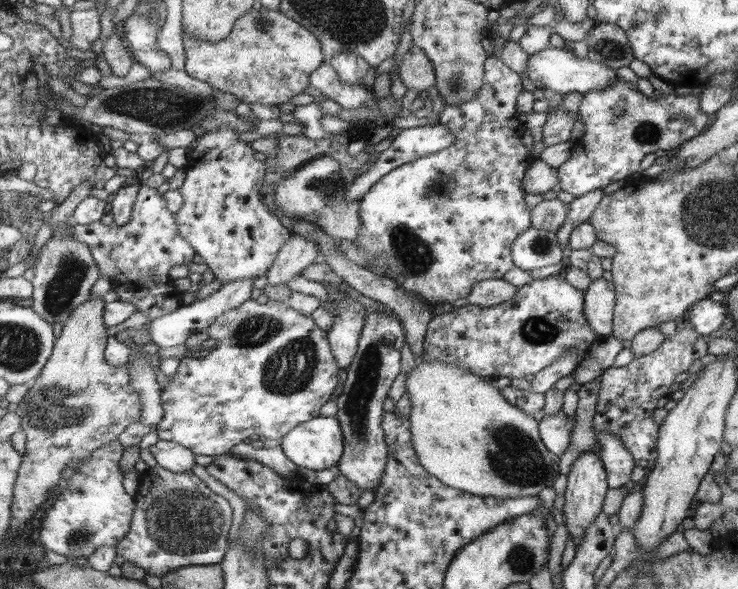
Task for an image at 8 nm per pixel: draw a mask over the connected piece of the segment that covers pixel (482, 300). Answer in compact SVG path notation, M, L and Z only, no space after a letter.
M503 278L481 280L475 284L474 290L467 296L467 299L470 304L480 305L481 307L496 306L501 302L510 300L518 289Z

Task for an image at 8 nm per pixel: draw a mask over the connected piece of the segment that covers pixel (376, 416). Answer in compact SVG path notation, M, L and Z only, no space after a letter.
M386 313L367 314L355 360L346 372L344 390L335 400L339 408L335 418L342 426L346 442L338 470L360 491L376 491L384 476L389 452L381 426L385 414L382 407L394 380L402 372L402 359L407 359L404 340L399 319Z

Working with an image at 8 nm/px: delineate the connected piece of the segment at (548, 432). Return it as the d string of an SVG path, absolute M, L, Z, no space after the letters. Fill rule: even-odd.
M562 409L558 414L544 416L540 422L540 436L543 437L543 443L547 449L562 456L569 450L569 444L572 443L572 429L576 425L576 419L570 420Z

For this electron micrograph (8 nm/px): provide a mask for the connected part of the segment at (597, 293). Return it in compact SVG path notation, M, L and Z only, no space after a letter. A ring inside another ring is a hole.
M603 278L593 280L584 294L586 296L586 316L588 324L598 338L603 339L614 331L616 293L615 284Z

